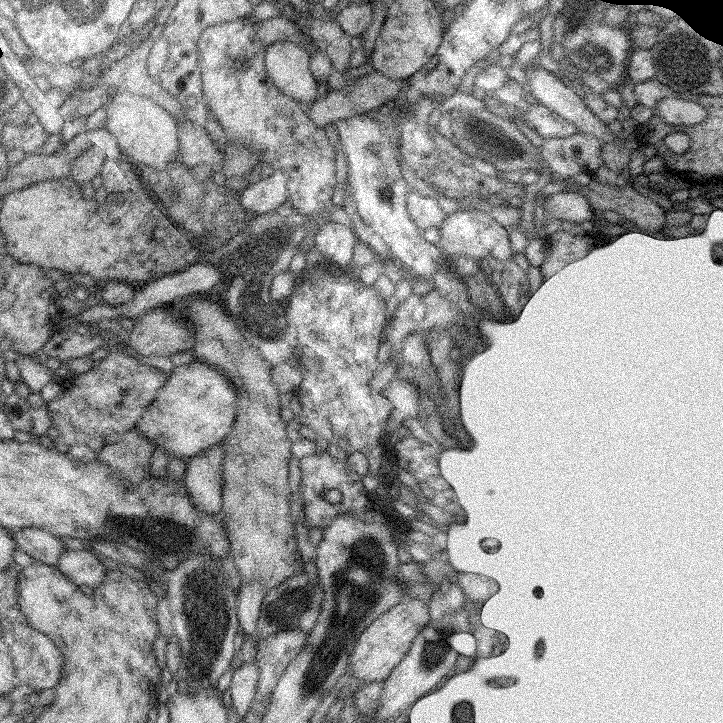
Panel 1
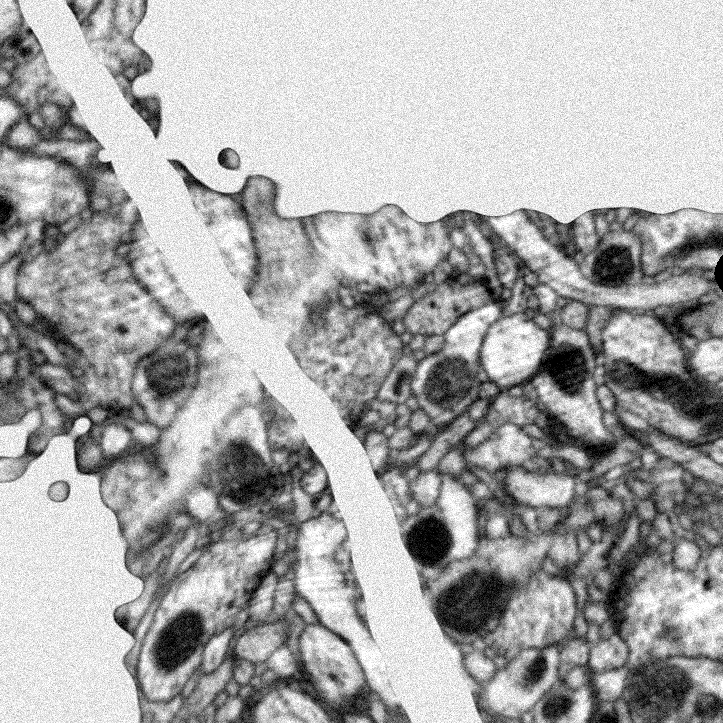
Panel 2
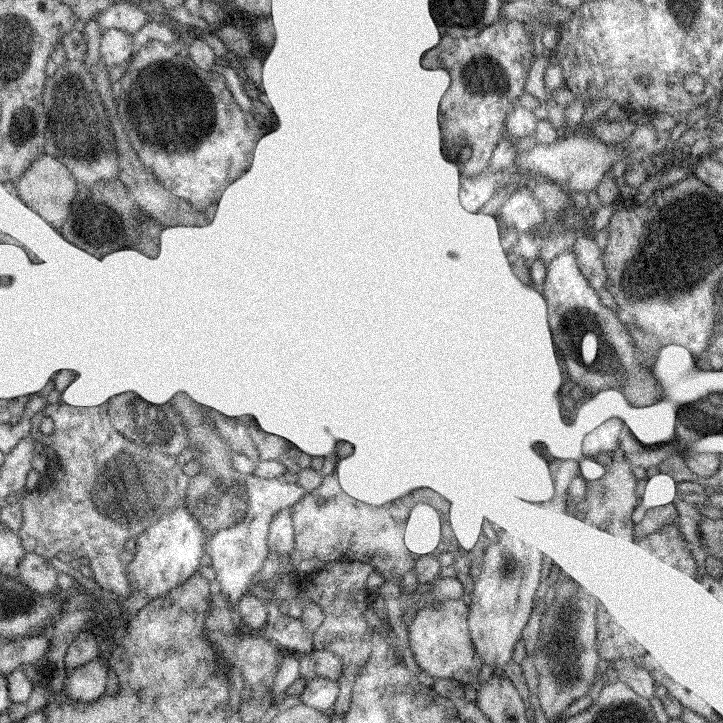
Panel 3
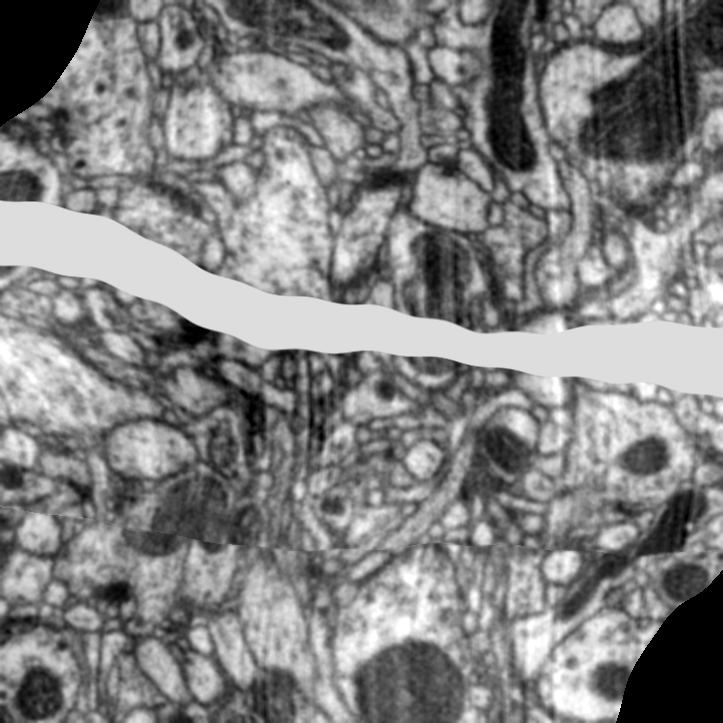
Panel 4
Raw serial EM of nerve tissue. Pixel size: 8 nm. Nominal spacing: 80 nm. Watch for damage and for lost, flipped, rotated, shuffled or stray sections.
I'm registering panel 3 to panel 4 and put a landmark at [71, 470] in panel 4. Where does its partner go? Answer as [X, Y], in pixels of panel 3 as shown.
[89, 625]

